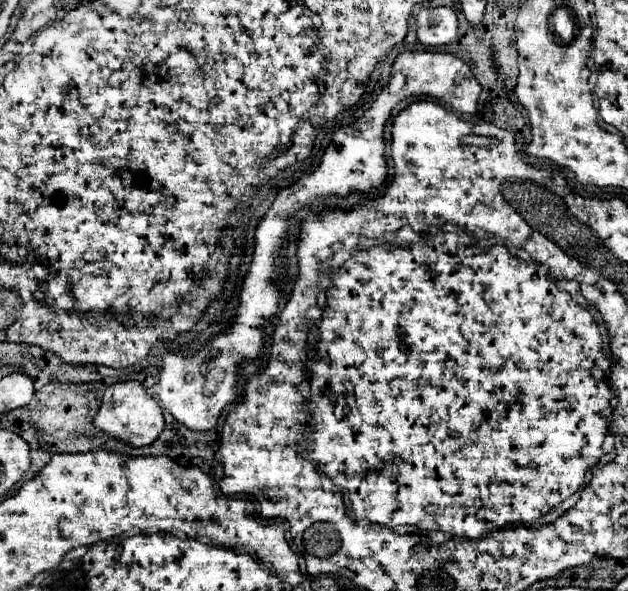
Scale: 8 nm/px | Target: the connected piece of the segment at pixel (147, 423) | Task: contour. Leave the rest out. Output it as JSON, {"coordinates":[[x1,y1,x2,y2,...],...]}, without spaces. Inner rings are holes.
{"coordinates":[[127,380,127,382,117,382,107,386,103,394,103,402,93,418,93,426,115,440,129,444,131,448,141,448,157,440,157,436,163,432,165,420,159,404,145,392,145,388,135,380]]}

